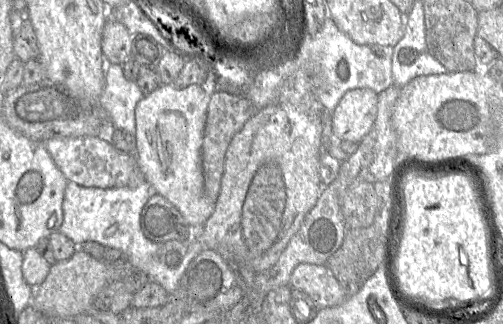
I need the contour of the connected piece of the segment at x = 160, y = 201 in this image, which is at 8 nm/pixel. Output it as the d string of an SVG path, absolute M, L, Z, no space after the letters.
M152 192L140 214L143 235L155 243L185 241L190 225L179 210L162 195Z

